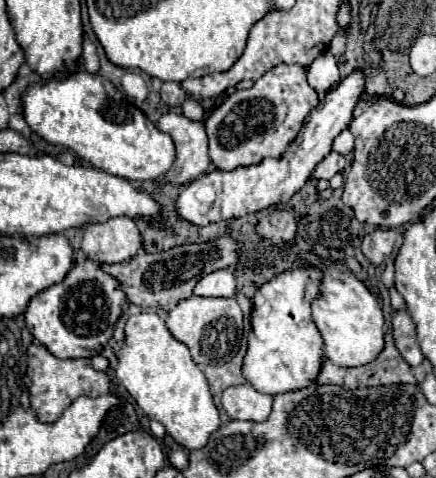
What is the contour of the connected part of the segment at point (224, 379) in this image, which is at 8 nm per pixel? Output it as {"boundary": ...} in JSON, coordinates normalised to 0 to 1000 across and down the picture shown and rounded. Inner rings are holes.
{"boundary":[[[553,728],[534,753],[525,753],[521,762],[507,762],[507,766],[470,766],[466,778],[479,795],[479,808],[484,808],[484,824],[489,824],[489,837],[498,849],[507,883],[511,889],[525,887],[530,874],[518,866],[507,847],[507,820],[525,808],[539,808],[539,803],[567,803],[557,778],[553,778],[553,762],[557,762],[557,745],[562,745],[562,732]]]}

